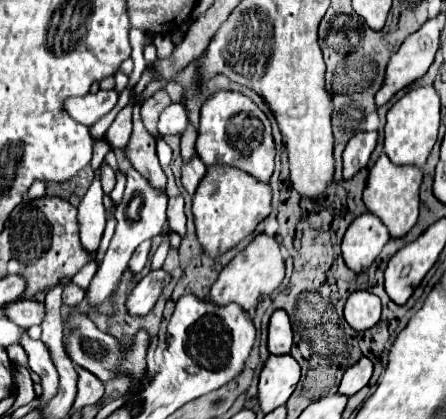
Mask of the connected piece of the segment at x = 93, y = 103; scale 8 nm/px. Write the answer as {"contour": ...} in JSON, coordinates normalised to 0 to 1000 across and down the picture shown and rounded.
{"contour":[[[222,215],[213,224],[150,234],[150,248],[141,248],[146,267],[173,286],[186,301],[209,301],[217,286],[226,286],[240,267],[253,263],[262,248],[267,224],[258,215]]]}

